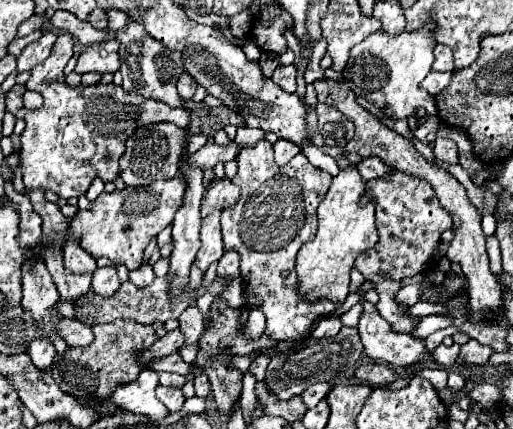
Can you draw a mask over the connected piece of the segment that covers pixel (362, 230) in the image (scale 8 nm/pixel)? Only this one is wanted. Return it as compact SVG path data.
M349 166L341 170L325 194L323 202L317 208L319 228L311 242L303 244L297 258L297 294L303 296L307 302L319 302L319 298L331 298L337 310L343 306L349 294L349 274L353 270L353 262L361 252L367 252L377 242L377 228L375 228L375 206L369 202L367 206L359 206L359 196L365 192L365 180L359 172Z

